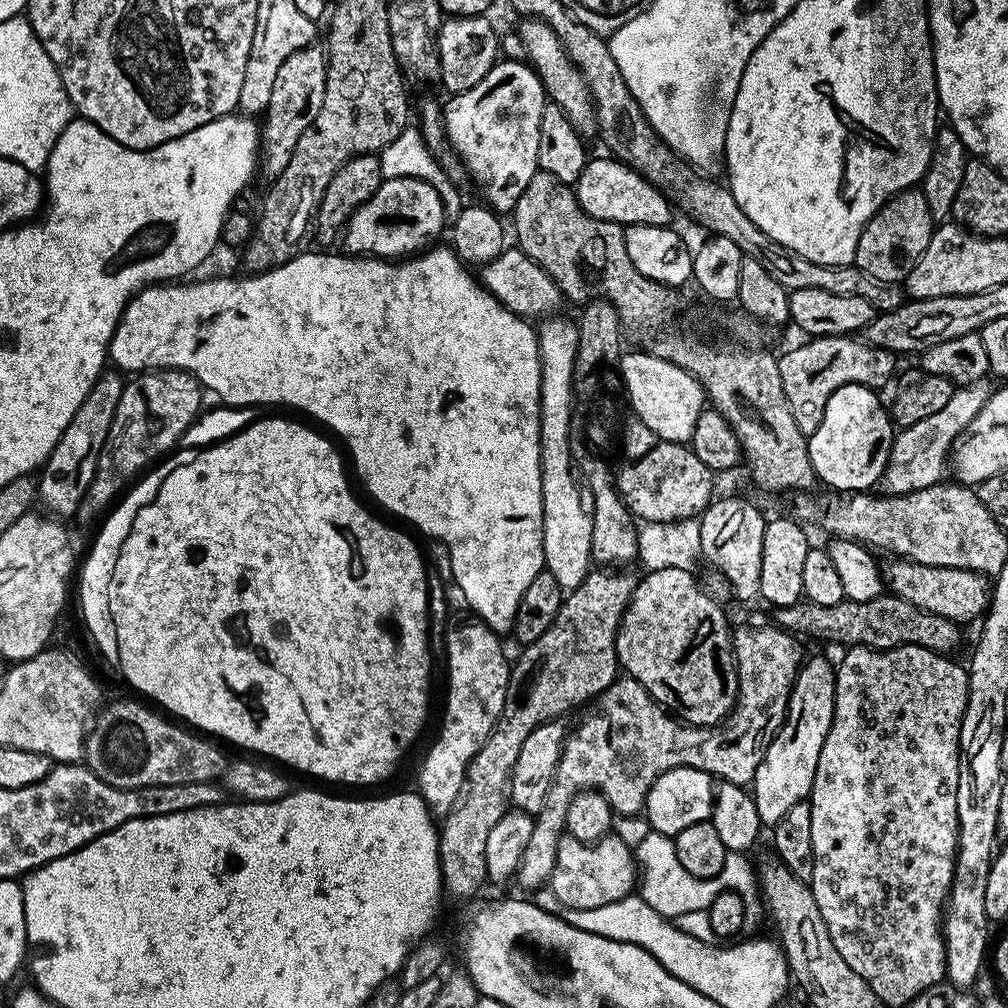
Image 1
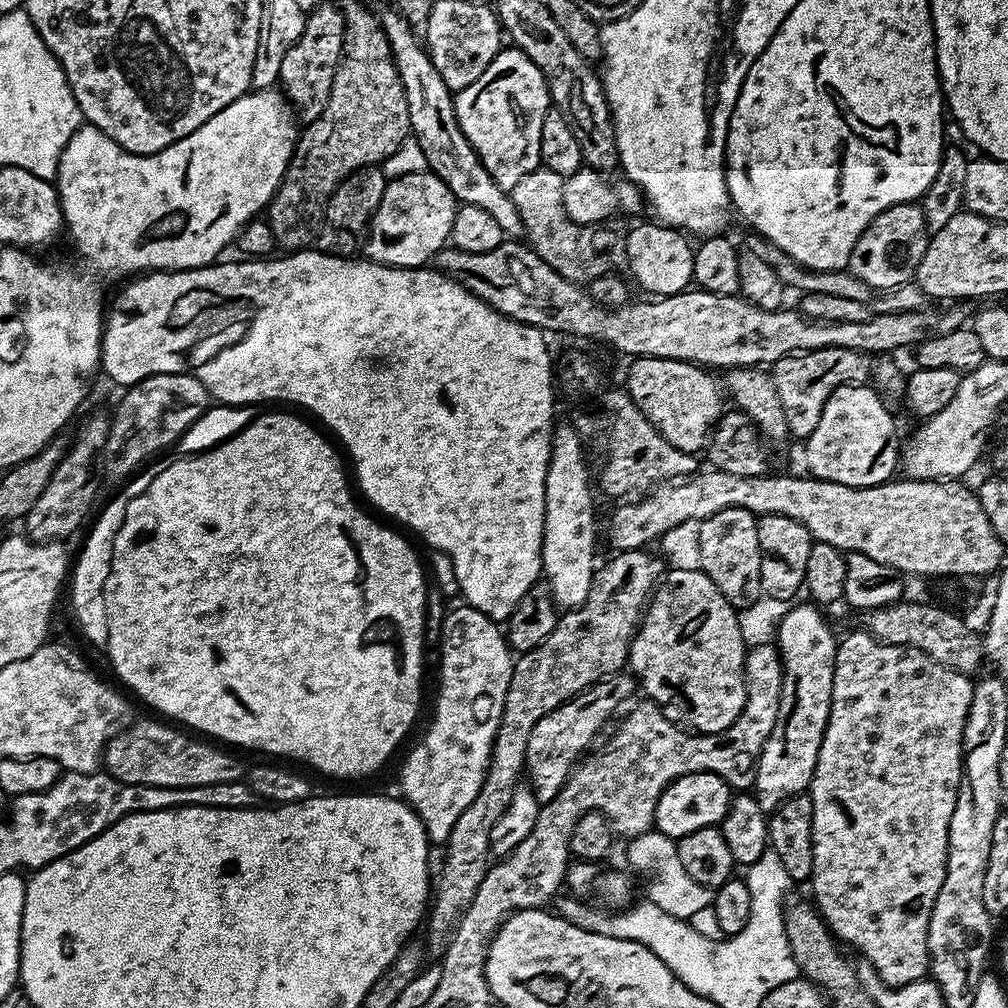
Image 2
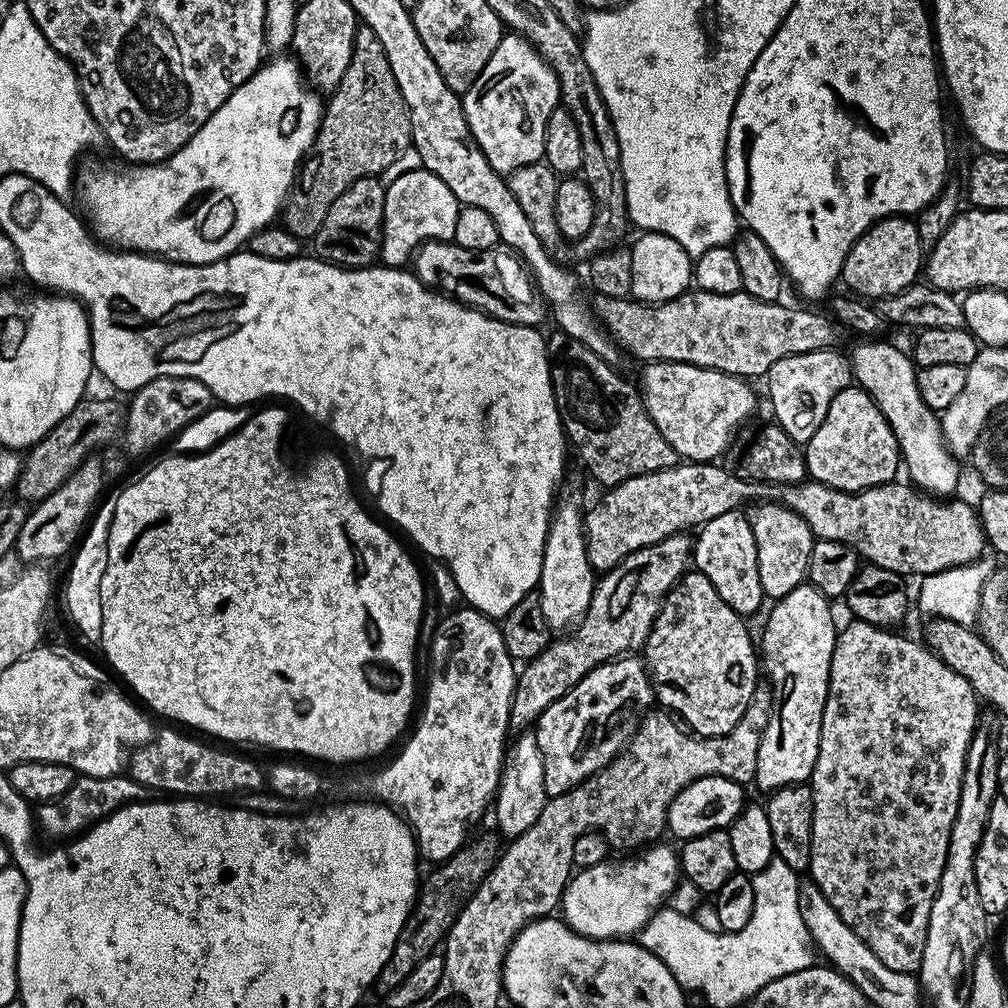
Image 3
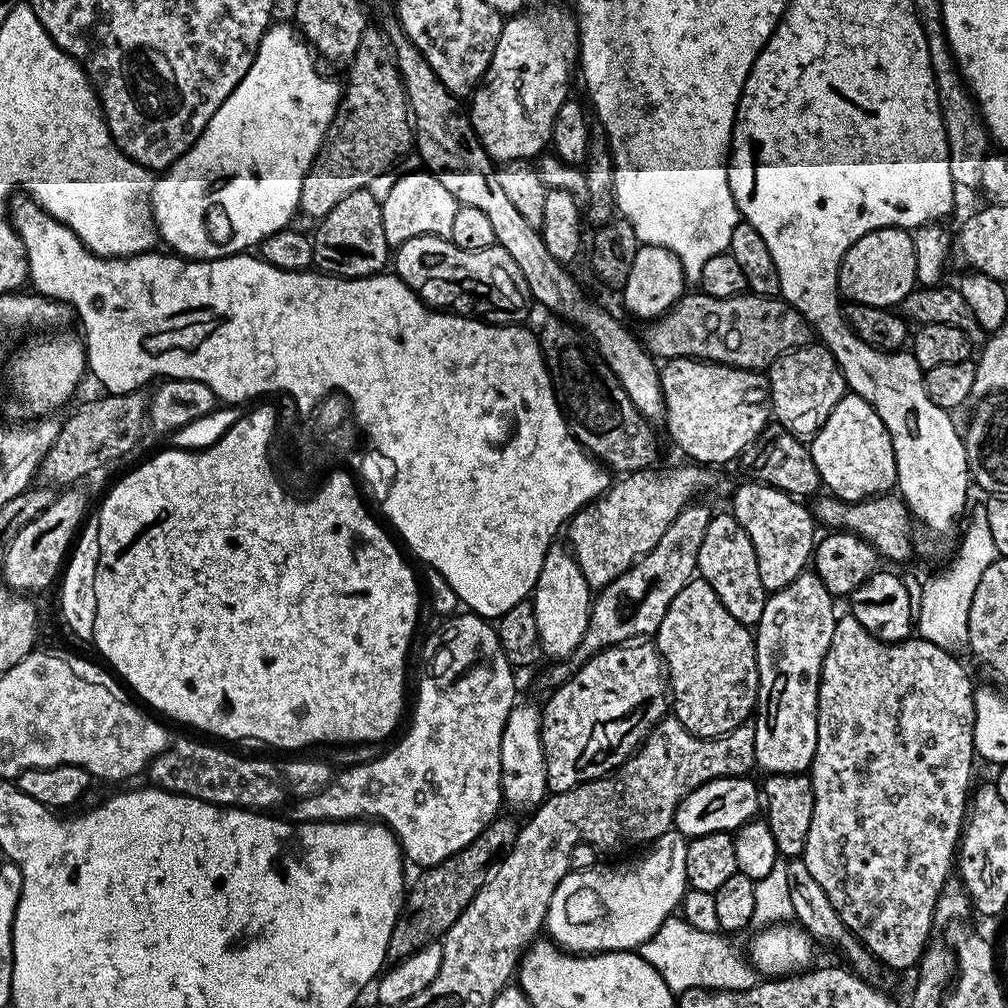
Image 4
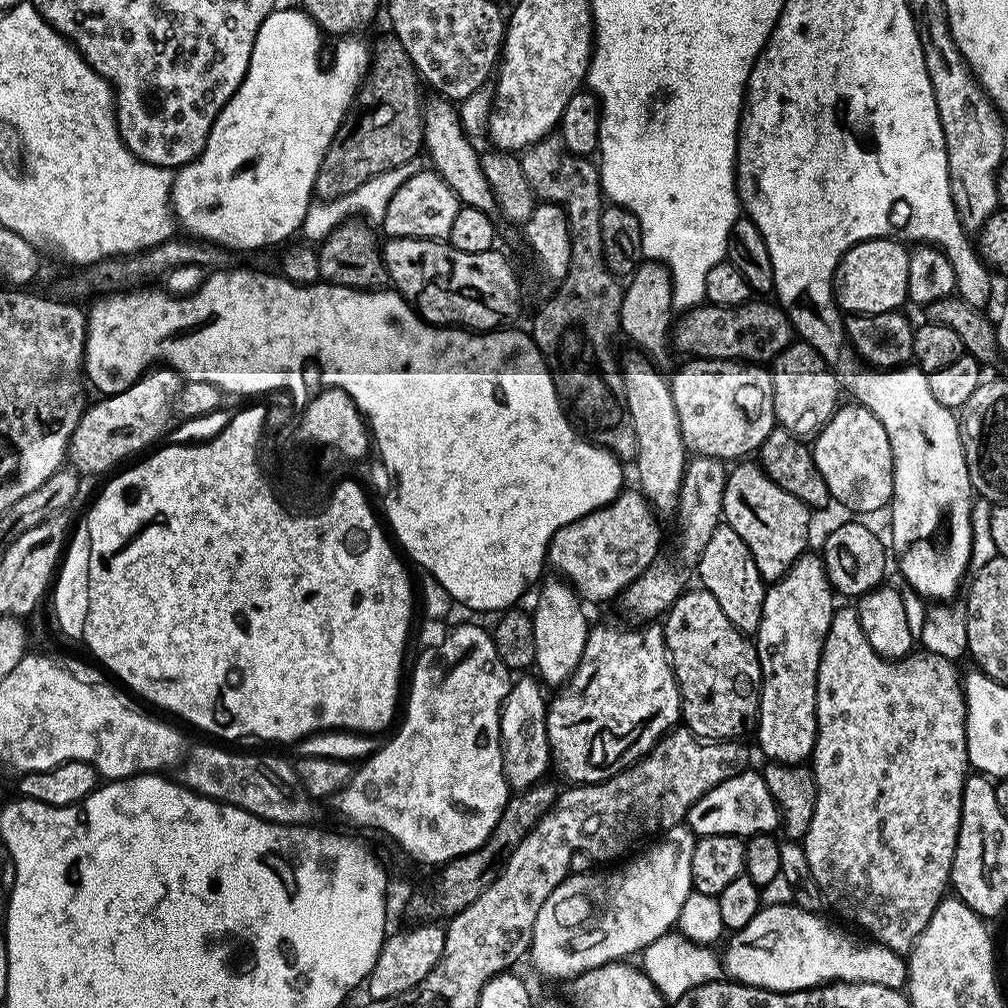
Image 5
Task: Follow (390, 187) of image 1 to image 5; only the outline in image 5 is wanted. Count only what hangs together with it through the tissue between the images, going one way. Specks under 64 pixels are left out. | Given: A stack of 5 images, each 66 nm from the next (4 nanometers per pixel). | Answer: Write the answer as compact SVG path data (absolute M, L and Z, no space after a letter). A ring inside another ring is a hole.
M427 170L428 172L413 171L406 182L402 182L402 186L398 186L398 194L394 194L394 198L390 198L390 206L386 206L386 214L382 221L385 237L388 238L414 238L421 237L425 240L443 240L447 241L450 234L450 225L454 223L454 214L458 214L458 210L462 207L459 200L456 199L454 190L435 172L435 170Z

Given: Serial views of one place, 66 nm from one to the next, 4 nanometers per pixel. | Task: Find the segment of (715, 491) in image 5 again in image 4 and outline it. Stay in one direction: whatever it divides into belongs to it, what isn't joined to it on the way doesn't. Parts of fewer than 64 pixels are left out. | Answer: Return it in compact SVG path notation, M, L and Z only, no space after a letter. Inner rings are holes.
M693 502L683 508L678 518L670 522L666 534L658 538L658 546L654 546L650 554L595 593L586 634L579 646L585 657L595 656L606 648L655 637L662 626L662 618L666 618L666 610L670 610L670 602L678 598L678 590L686 587L697 575L698 550L702 550L706 526L713 518L707 506L700 503Z

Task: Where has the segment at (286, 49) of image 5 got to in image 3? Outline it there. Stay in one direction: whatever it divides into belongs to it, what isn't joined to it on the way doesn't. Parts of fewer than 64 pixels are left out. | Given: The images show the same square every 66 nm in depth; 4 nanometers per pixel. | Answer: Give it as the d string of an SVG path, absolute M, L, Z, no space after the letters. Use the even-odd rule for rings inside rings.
M295 59L276 60L273 64L267 64L257 68L256 73L249 80L234 89L230 98L226 98L226 102L222 102L222 106L218 106L218 110L210 114L210 118L200 127L198 134L194 134L194 138L190 138L190 142L186 142L186 146L182 146L170 158L161 160L158 164L124 166L128 167L124 169L107 168L104 164L79 165L74 176L74 196L80 199L85 212L83 215L97 241L108 246L119 246L124 250L155 254L165 260L173 260L176 264L209 264L215 260L224 260L232 253L241 251L249 243L252 235L271 225L281 215L282 205L287 200L288 193L292 191L296 173L300 171L300 165L308 155L316 132L320 128L322 100L319 100L321 97L311 87L306 86L302 69Z

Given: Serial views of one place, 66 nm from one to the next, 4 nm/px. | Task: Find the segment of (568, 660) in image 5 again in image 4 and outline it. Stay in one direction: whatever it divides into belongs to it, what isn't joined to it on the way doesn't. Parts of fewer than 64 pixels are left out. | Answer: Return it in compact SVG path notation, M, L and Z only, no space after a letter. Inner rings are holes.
M553 543L548 549L530 599L534 606L534 618L538 621L543 655L552 656L548 658L568 658L572 651L575 653L586 634L594 592L588 587L586 578L582 578L578 562L563 543Z

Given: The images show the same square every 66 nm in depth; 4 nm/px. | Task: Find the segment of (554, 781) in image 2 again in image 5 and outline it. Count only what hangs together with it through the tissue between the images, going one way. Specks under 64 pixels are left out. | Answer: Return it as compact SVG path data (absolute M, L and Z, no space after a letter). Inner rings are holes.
M648 622L640 627L628 627L632 628L611 628L608 624L602 625L601 628L593 627L589 631L588 641L584 647L580 665L572 671L572 676L568 679L567 684L559 689L560 696L551 697L548 706L548 746L550 749L550 760L554 768L557 768L568 779L567 783L569 785L600 784L602 781L616 775L617 772L621 772L623 768L632 767L636 761L643 760L659 740L664 739L669 732L673 731L681 723L682 689L679 680L676 679L676 669L668 655L668 643L664 640L663 627L656 622Z

